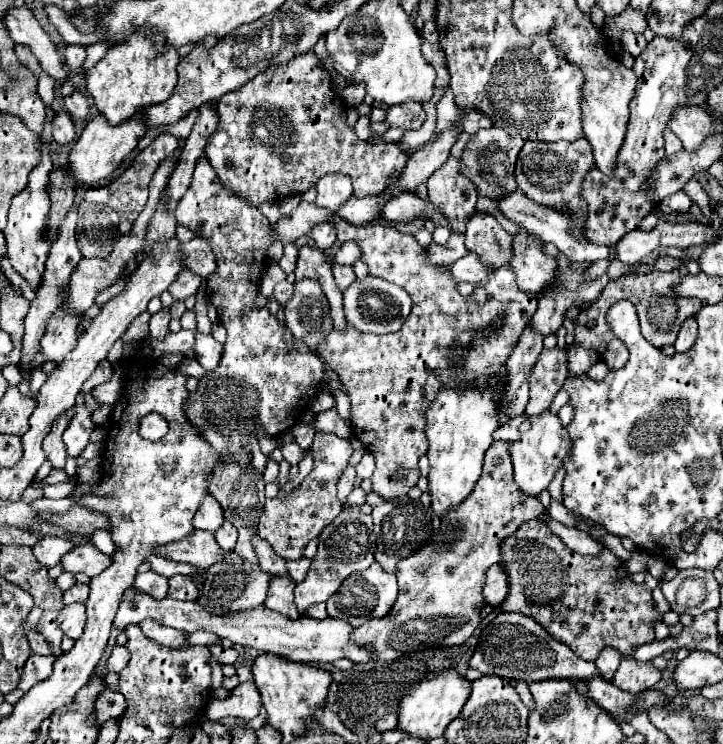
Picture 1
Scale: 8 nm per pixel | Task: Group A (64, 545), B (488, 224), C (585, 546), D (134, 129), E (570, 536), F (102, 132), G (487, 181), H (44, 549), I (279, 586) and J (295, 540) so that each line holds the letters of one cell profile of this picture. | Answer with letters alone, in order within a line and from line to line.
A H
B
C E
D F
G
I
J

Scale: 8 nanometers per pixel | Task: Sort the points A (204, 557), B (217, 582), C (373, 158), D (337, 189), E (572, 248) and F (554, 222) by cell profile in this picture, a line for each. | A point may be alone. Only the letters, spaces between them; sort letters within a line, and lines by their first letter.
A
B
C
D
E F

